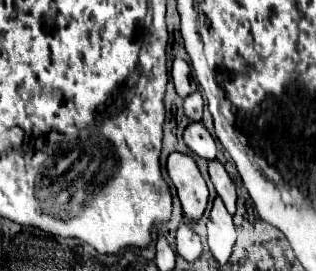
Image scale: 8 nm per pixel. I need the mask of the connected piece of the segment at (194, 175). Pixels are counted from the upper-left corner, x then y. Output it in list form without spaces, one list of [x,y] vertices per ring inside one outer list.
[[[175,151],[167,159],[167,173],[177,187],[185,215],[199,219],[207,207],[207,185],[195,159]]]

